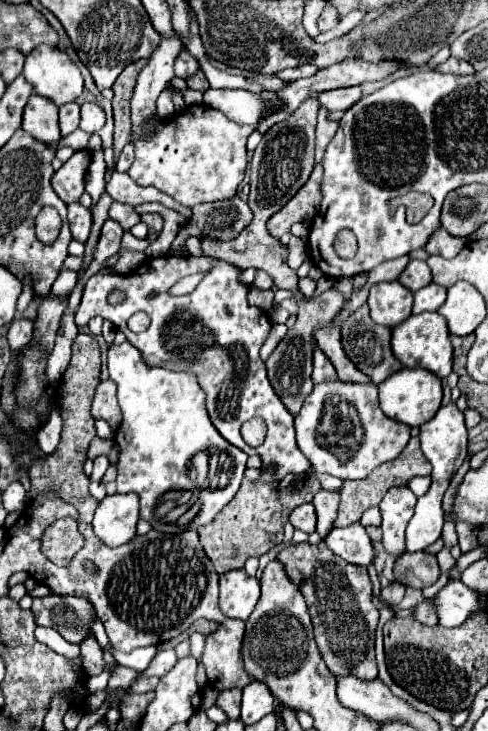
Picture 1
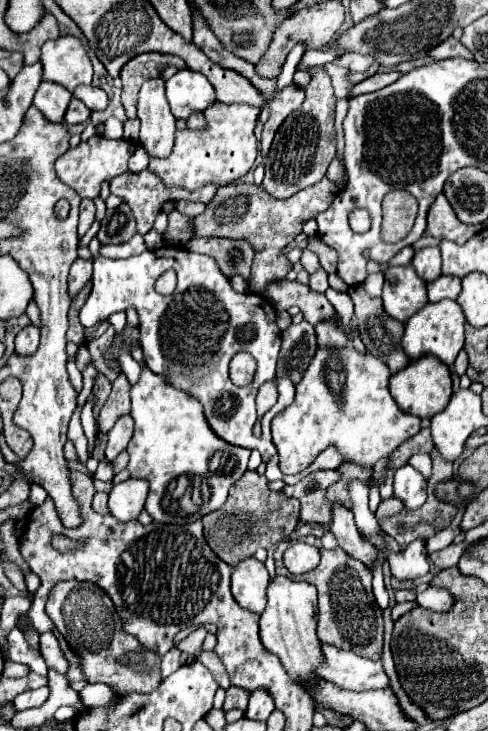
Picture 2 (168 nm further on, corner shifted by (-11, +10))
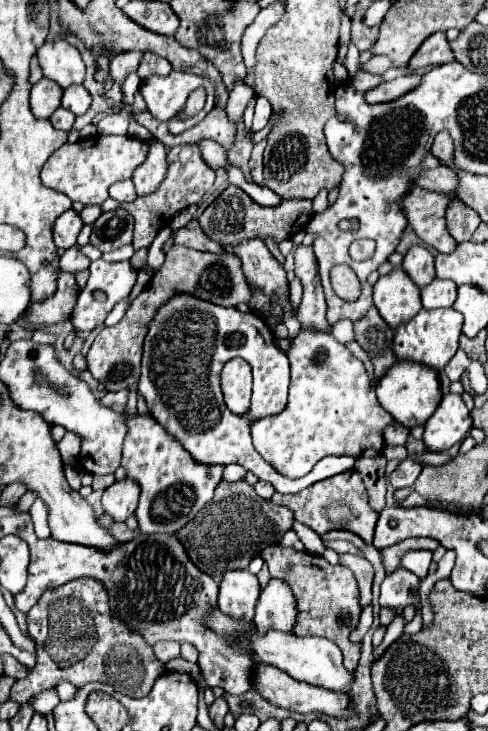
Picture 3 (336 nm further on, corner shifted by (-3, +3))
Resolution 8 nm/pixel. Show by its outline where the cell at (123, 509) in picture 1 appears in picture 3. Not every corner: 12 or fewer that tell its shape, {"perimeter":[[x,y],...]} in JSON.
{"perimeter":[[132,479],[110,485],[102,507],[126,521],[138,505],[140,485]]}

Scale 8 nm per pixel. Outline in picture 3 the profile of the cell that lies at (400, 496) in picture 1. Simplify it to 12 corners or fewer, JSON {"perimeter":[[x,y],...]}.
{"perimeter":[[406,459],[390,475],[394,489],[412,487],[422,467]]}

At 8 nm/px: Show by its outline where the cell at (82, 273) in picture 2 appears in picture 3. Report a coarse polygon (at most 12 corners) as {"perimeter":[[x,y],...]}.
{"perimeter":[[70,247],[60,257],[64,273],[78,273],[90,267],[90,259]]}

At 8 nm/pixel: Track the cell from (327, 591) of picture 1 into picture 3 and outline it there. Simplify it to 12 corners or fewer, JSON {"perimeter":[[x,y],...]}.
{"perimeter":[[270,545],[270,575],[288,583],[298,637],[334,641],[354,671],[362,643],[352,571],[322,555]]}

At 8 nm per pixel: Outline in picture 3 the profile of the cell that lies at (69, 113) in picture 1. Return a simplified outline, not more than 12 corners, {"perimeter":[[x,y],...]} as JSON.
{"perimeter":[[64,107],[52,113],[56,129],[70,131],[76,115]]}

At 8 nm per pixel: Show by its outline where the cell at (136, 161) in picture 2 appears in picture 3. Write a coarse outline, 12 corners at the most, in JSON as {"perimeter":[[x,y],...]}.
{"perimeter":[[132,179],[118,181],[110,187],[116,201],[136,199]]}

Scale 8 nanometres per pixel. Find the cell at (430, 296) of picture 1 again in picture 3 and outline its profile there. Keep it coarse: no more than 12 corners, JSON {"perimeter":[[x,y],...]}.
{"perimeter":[[434,279],[422,289],[424,309],[452,307],[456,283]]}

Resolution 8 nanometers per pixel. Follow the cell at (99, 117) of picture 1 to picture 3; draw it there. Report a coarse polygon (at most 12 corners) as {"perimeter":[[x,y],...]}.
{"perimeter":[[82,85],[64,91],[62,107],[74,115],[90,109],[90,93]]}

